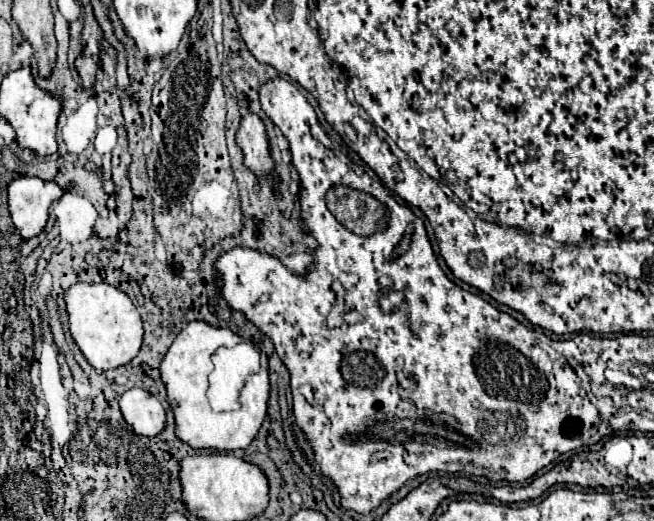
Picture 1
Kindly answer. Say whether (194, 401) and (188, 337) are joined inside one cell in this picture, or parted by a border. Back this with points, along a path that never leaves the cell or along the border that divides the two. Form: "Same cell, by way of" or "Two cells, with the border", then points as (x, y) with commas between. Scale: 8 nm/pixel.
Same cell, by way of (185, 369)

